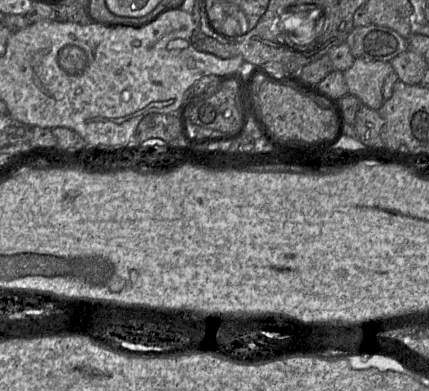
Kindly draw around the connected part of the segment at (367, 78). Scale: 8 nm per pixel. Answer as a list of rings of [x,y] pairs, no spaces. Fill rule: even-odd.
[[[355,58],[343,75],[348,93],[356,96],[362,105],[378,110],[384,102],[384,81],[393,71],[391,62]]]

